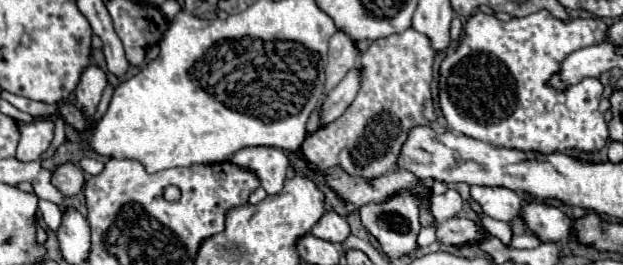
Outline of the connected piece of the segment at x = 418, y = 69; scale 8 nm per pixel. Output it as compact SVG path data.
M415 29L373 41L359 61L361 89L355 101L339 119L303 141L303 157L321 171L339 167L361 179L377 179L389 171L399 171L397 159L409 131L419 125L431 127L437 121L431 93L433 55L427 37Z

